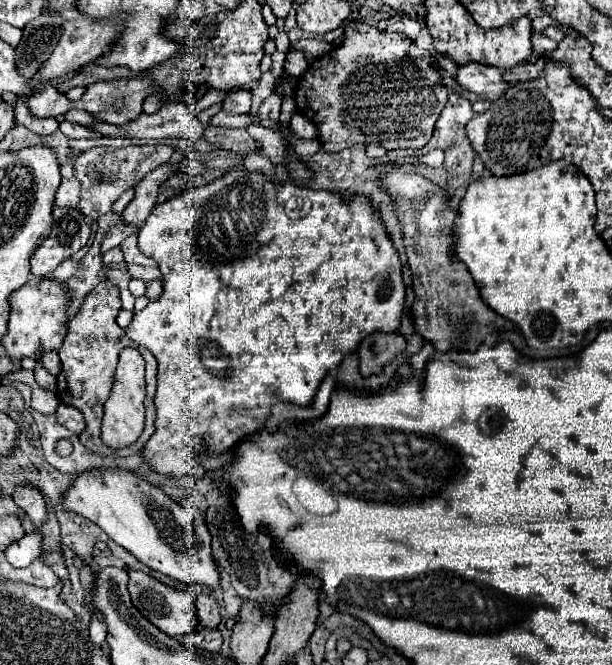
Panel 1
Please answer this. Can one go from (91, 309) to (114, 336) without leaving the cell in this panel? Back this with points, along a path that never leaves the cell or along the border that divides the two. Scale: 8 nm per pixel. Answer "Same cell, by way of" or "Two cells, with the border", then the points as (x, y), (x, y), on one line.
Same cell, by way of (88, 323)

